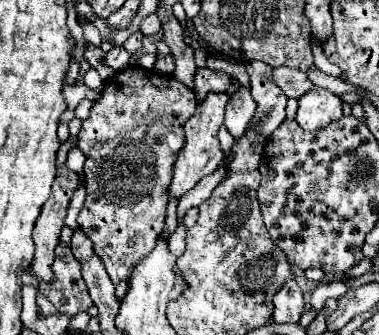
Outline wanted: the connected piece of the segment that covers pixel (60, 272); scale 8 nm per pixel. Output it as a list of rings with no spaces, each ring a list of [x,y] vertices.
[[[59,241],[55,247],[55,261],[53,261],[55,279],[51,283],[39,283],[39,293],[49,299],[59,313],[69,317],[87,311],[93,303],[87,295],[87,285],[83,283],[81,263],[73,257],[67,243]]]

